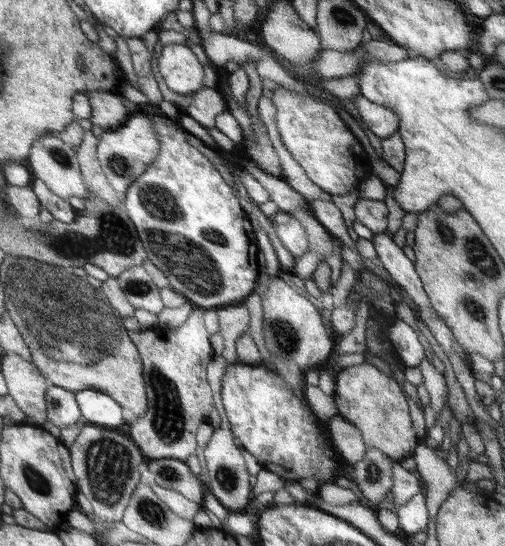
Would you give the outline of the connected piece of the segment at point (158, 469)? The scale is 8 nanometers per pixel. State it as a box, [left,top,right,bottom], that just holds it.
[147,458,207,508]

